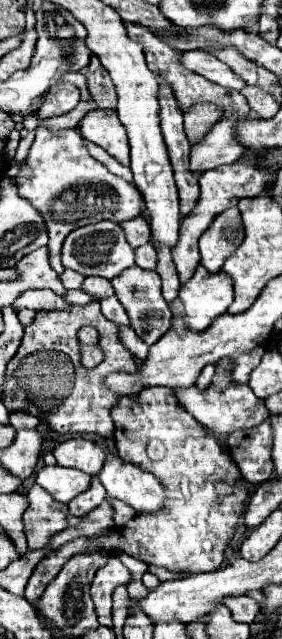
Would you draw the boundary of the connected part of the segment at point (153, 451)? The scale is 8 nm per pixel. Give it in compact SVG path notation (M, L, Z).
M153 387L151 391L143 389L139 393L139 397L129 399L123 397L123 401L119 401L113 409L113 421L115 421L115 433L113 439L117 443L117 451L119 457L123 461L131 461L133 465L141 467L143 471L153 473L167 489L167 499L165 499L165 511L163 513L151 513L151 515L137 515L131 523L127 523L125 527L113 529L109 535L105 537L79 537L67 545L63 545L61 549L49 553L33 571L27 589L25 589L25 599L37 607L39 597L43 595L43 589L47 587L47 583L59 573L59 569L65 565L65 561L69 557L73 557L75 553L87 551L87 549L103 549L111 555L125 551L127 555L145 561L147 565L159 565L169 569L171 573L207 573L207 571L215 571L221 567L223 563L223 551L227 547L227 543L231 541L235 527L239 523L239 517L245 509L245 499L247 499L247 489L241 483L241 473L235 465L235 461L231 459L229 451L221 445L221 441L207 431L203 425L199 425L175 399L173 391L169 387Z

